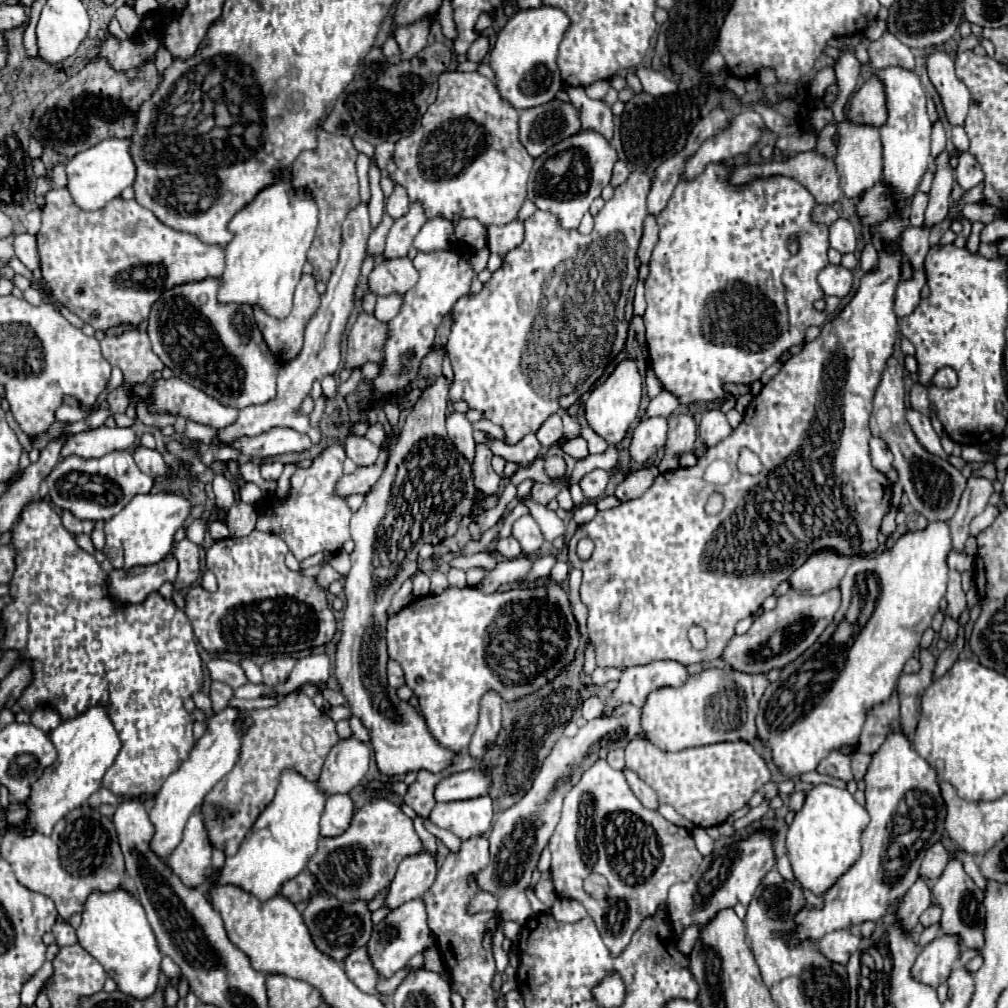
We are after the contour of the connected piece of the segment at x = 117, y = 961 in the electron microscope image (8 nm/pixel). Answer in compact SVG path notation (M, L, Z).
M124 888L110 892L92 890L86 900L82 924L76 930L76 936L78 944L104 966L106 974L118 984L120 992L134 994L134 998L148 998L154 994L158 986L162 954L146 920L146 912L134 892Z

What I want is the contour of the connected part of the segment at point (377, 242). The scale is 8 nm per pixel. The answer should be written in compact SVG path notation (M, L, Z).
M384 214L380 226L370 234L370 240L368 240L368 254L374 254L374 256L380 256L384 252L384 246L386 246L386 234L392 226L394 218L390 214Z

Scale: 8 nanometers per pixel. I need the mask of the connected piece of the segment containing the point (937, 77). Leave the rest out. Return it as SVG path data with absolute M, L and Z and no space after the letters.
M930 48L924 52L926 52L928 76L942 98L950 124L962 124L966 120L970 106L970 90L956 76L954 58L940 48Z

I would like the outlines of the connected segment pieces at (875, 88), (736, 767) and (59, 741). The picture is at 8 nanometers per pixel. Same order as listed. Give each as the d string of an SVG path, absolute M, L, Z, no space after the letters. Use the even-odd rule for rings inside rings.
M870 76L854 94L848 118L852 122L872 126L882 126L886 122L886 86L878 76Z
M638 734L626 746L626 768L654 786L660 804L670 804L694 826L716 826L734 810L748 804L754 792L770 782L770 770L762 756L746 742L720 742L680 752L660 750L648 736Z
M92 706L76 718L62 720L50 732L50 740L58 750L58 760L54 762L54 766L46 768L42 778L34 784L34 794L28 800L28 824L20 828L20 832L24 834L42 832L50 836L54 824L60 818L64 818L70 810L82 806L90 798L90 794L102 788L102 778L120 752L120 740L110 722L106 706Z

